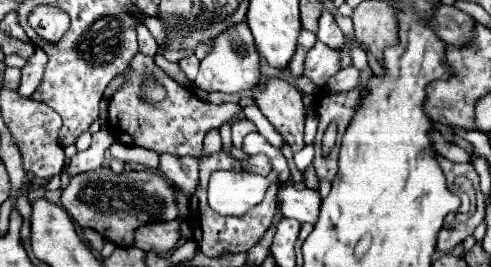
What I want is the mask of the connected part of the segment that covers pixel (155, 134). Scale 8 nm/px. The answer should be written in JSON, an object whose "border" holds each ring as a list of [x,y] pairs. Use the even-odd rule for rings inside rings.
{"border":[[[142,52],[132,58],[130,66],[124,72],[126,82],[122,88],[114,92],[110,98],[110,116],[108,116],[108,132],[116,138],[116,142],[128,144],[128,146],[142,146],[148,150],[154,150],[158,154],[190,154],[200,156],[202,152],[202,138],[208,130],[218,129],[224,122],[232,122],[240,116],[242,106],[240,104],[210,104],[202,102],[194,90],[180,86],[176,80],[172,80],[162,68],[156,66],[152,56],[146,56]],[[150,70],[158,82],[166,88],[168,96],[158,104],[146,104],[140,100],[140,84],[142,84],[142,72]]]}

